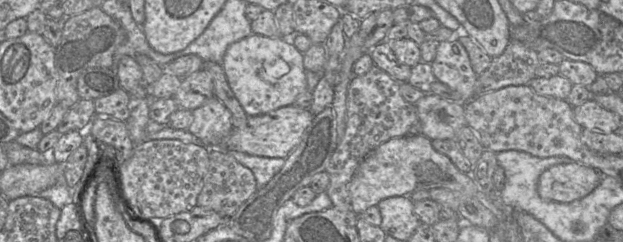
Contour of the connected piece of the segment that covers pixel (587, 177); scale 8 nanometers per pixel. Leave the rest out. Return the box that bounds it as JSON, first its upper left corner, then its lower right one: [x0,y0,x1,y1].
[538,164,601,203]

